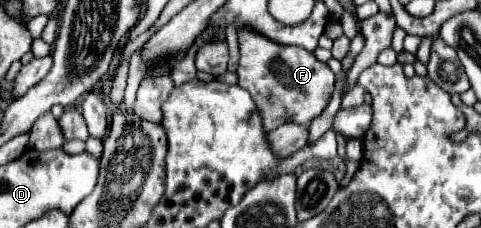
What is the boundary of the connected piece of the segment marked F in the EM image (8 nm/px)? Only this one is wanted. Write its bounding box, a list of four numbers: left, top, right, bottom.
[237,27,335,131]

